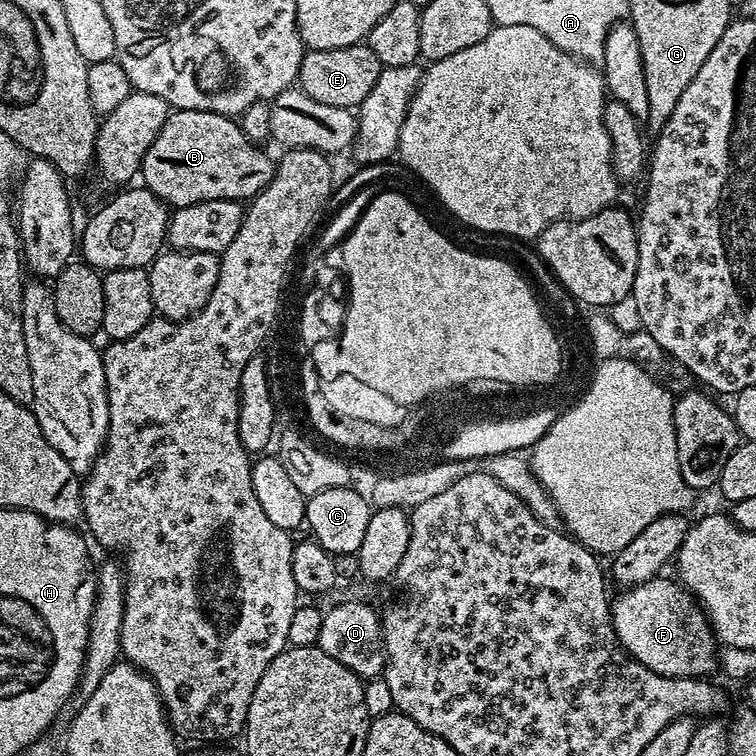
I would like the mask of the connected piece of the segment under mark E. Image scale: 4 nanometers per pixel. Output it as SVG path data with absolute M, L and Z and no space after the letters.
M364 42L342 46L338 50L308 50L302 58L296 84L306 94L306 98L314 98L314 102L322 102L322 106L342 106L356 110L366 94L370 94L374 82L378 82L381 67L374 50L370 50Z

